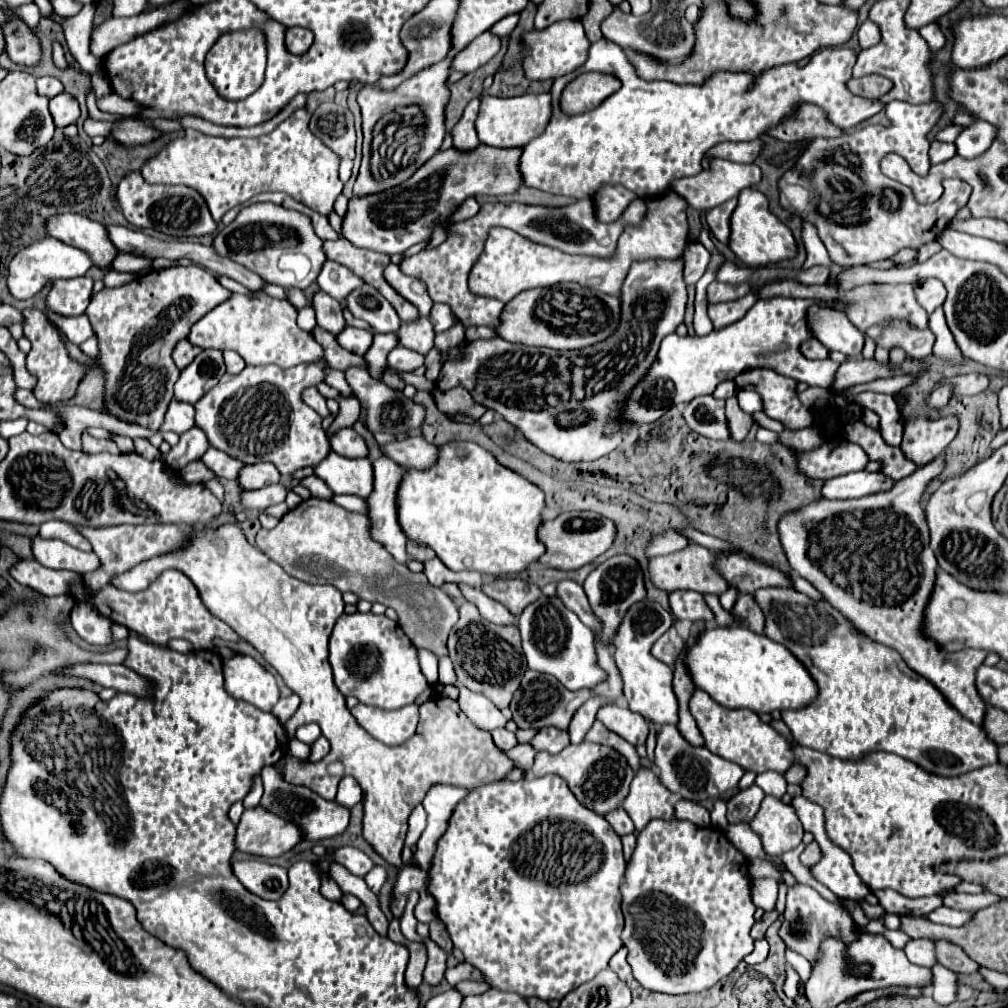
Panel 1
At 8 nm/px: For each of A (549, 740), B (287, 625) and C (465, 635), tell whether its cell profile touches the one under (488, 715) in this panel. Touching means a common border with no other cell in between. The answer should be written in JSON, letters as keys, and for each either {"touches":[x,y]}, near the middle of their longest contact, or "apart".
{"A":"apart","B":{"touches":[469,720]},"C":{"touches":[482,694]}}

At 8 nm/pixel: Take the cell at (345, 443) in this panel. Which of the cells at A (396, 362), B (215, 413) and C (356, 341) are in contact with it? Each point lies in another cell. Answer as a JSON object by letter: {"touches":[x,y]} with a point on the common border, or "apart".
{"A":"apart","B":{"touches":[328,442]},"C":"apart"}

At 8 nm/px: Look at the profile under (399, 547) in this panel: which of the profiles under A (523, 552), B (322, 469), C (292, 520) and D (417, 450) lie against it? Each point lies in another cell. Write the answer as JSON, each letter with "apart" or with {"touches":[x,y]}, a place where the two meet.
{"A":{"touches":[395,506]},"B":{"touches":[372,481]},"C":{"touches":[381,544]},"D":{"touches":[394,461]}}

